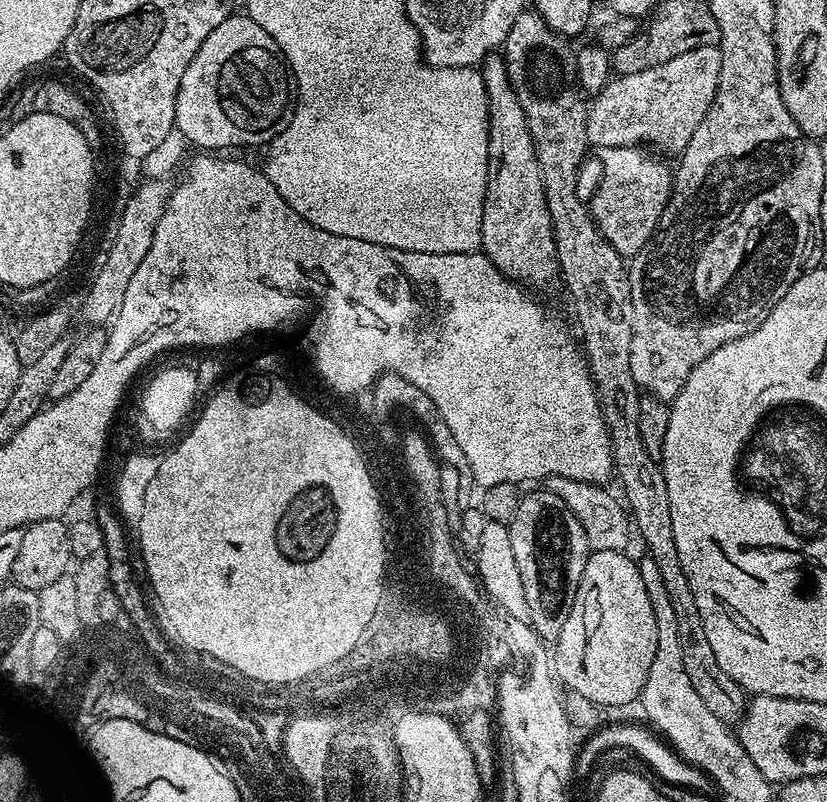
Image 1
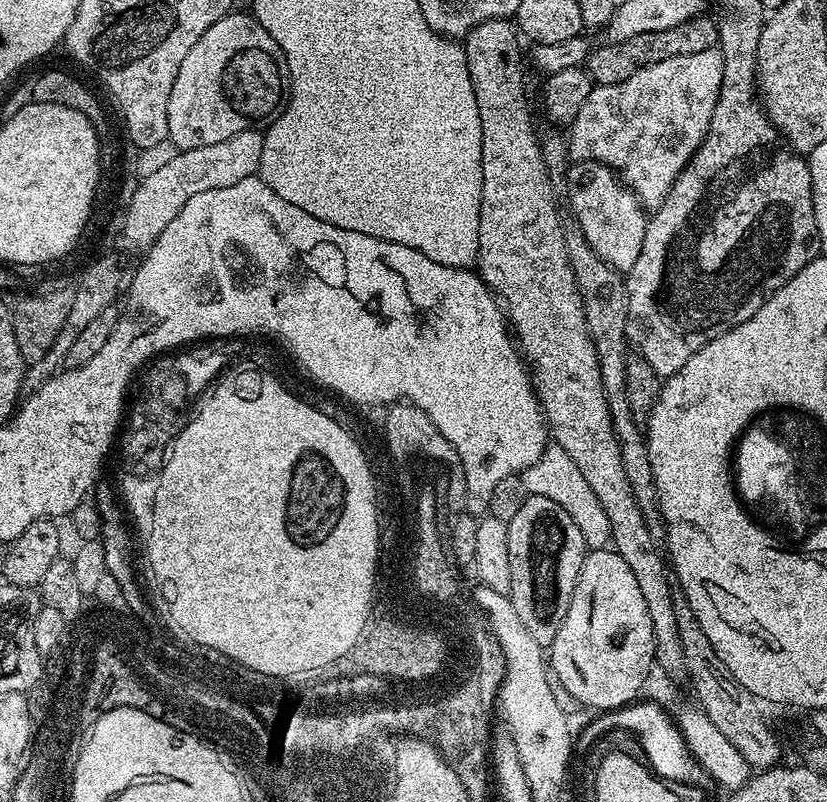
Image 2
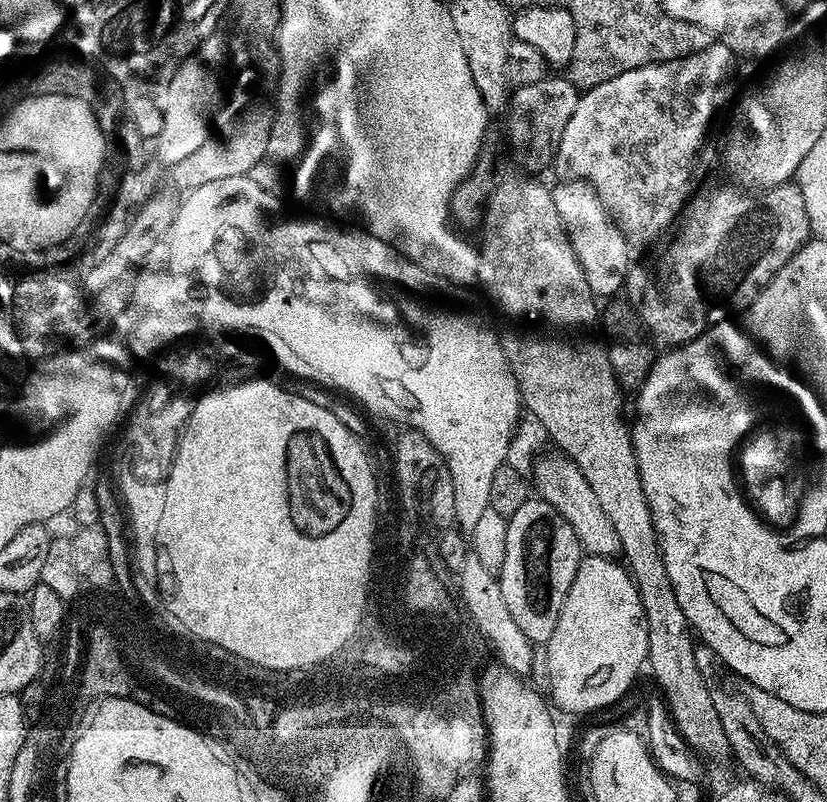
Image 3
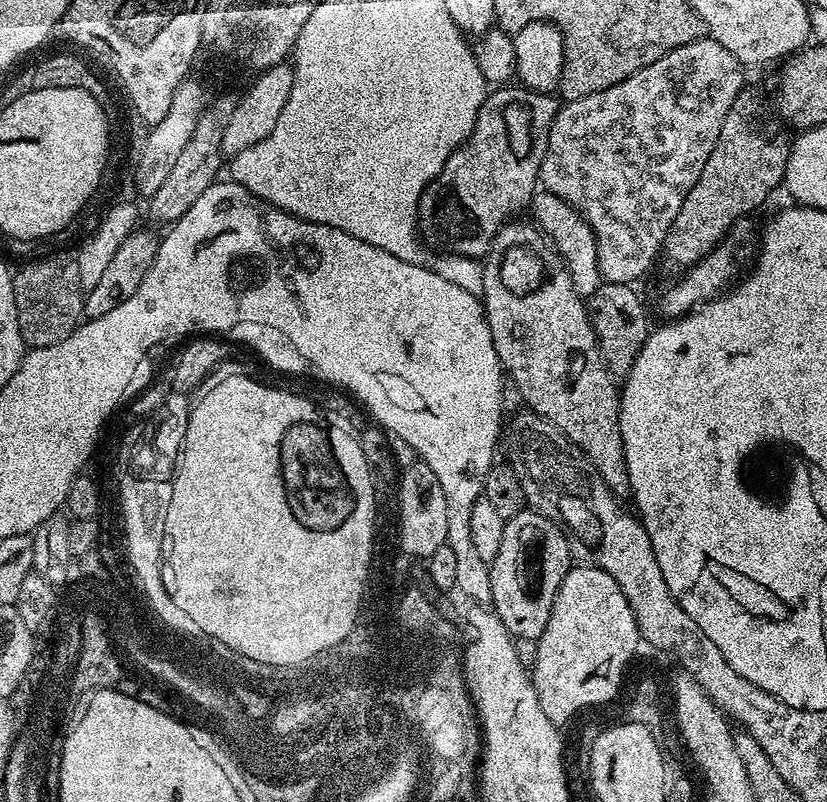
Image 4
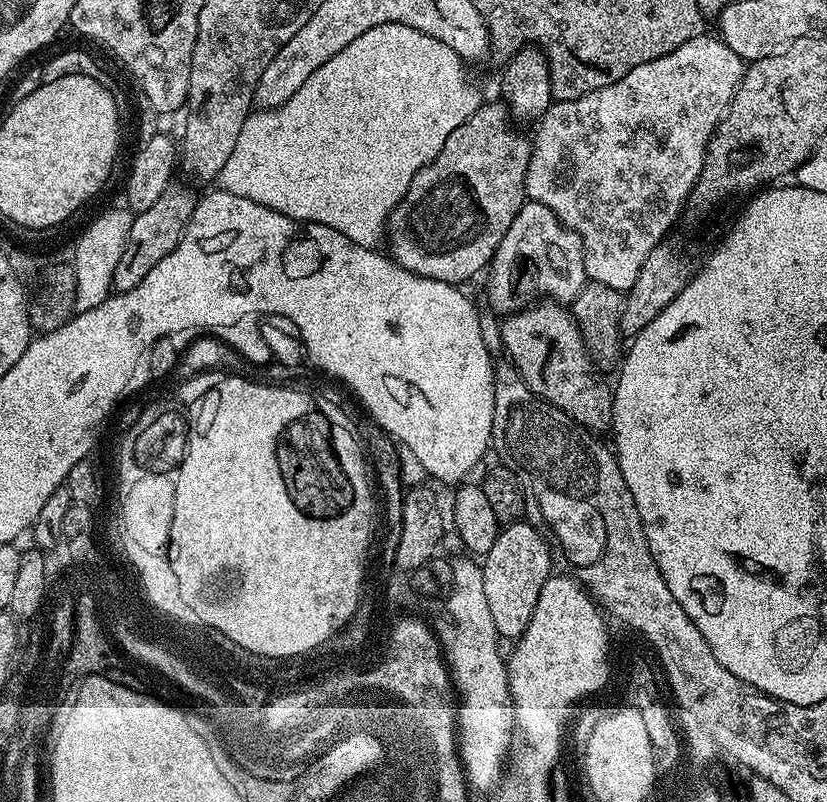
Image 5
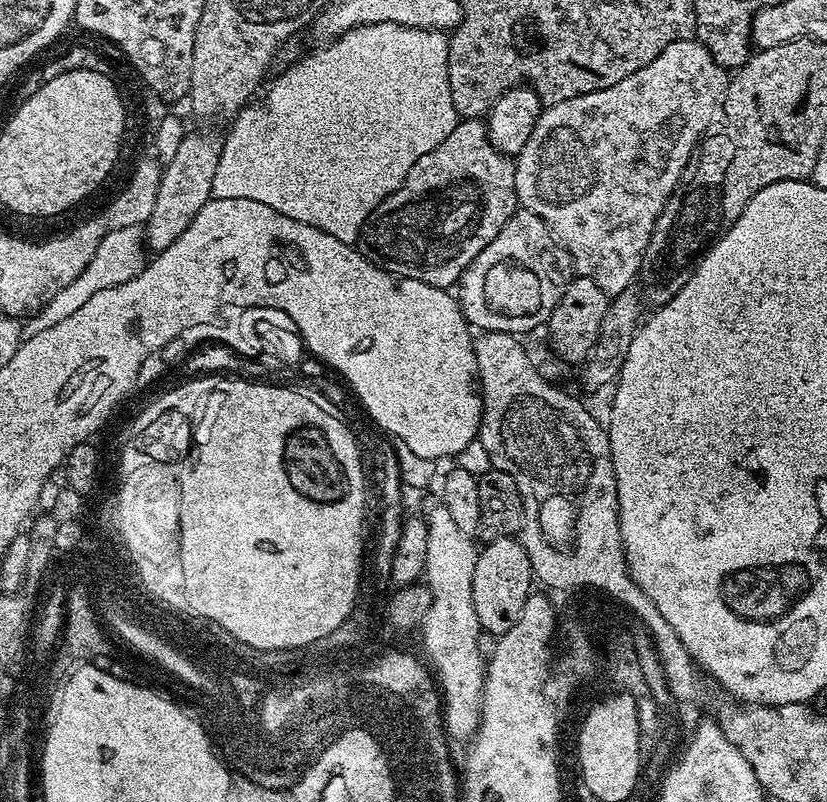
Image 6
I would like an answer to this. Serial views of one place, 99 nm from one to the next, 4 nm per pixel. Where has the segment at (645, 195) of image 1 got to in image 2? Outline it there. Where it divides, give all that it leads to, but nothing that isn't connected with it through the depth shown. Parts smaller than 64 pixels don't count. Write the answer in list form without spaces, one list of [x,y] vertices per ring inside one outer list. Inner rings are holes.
[[[576,162],[570,172],[580,176],[568,196],[575,227],[582,230],[598,258],[605,260],[614,271],[626,274],[634,262],[638,262],[638,254],[642,254],[642,242],[648,229],[649,217],[640,197],[604,164]]]

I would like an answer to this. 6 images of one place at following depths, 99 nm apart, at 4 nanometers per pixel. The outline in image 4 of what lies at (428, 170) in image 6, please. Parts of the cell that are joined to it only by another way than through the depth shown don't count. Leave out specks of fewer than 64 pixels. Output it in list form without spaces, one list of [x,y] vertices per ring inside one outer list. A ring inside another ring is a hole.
[[[500,86],[485,95],[474,122],[474,130],[450,154],[446,166],[442,166],[440,173],[428,183],[422,194],[418,232],[433,249],[436,247],[441,253],[473,258],[487,257],[496,235],[503,230],[505,224],[519,217],[516,215],[523,208],[525,211],[531,205],[532,197],[538,191],[540,167],[550,138],[550,126],[561,105],[555,95],[547,92],[535,92],[523,86],[512,87]]]

